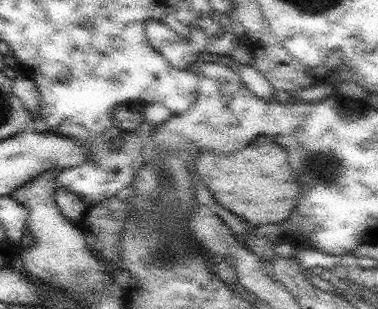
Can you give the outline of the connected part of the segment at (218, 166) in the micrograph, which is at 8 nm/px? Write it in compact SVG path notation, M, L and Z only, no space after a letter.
M267 136L256 137L247 147L231 155L203 153L195 159L195 175L213 193L217 204L231 213L243 217L243 221L258 227L287 220L297 209L301 197L301 185L293 179L285 149Z

